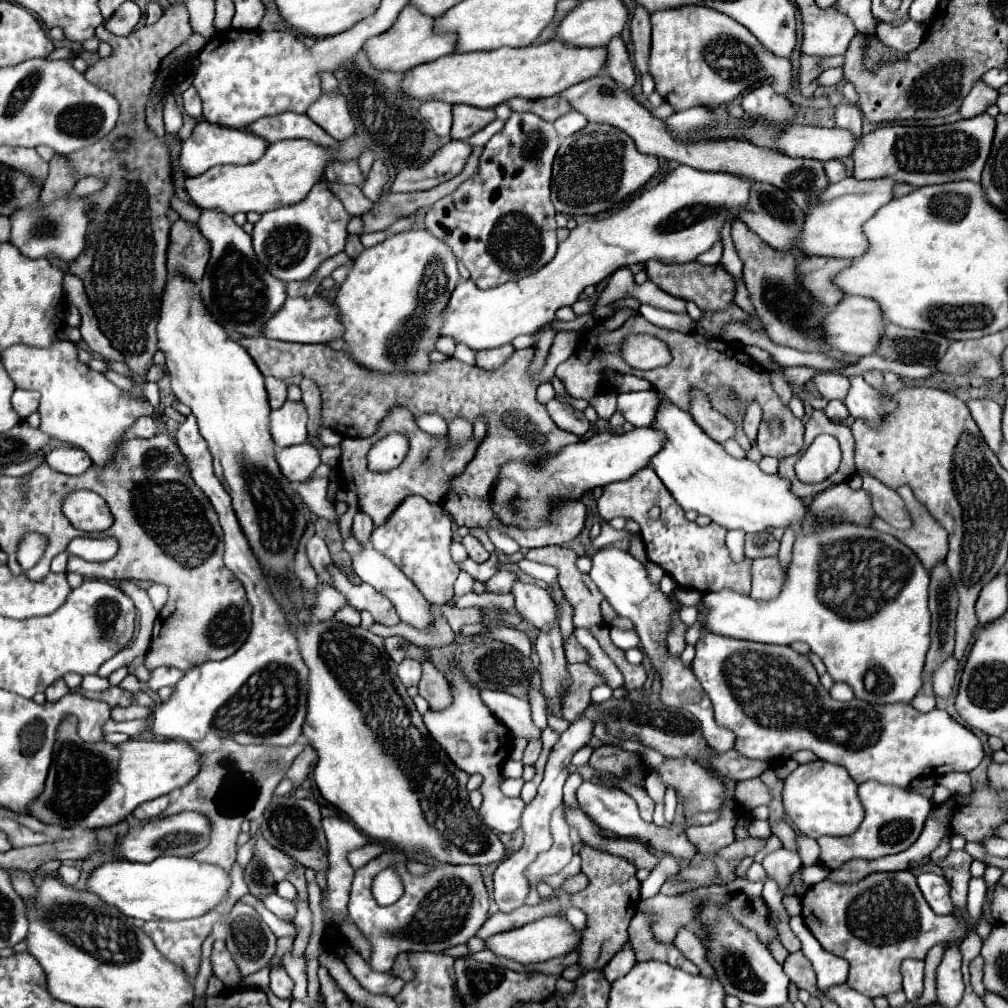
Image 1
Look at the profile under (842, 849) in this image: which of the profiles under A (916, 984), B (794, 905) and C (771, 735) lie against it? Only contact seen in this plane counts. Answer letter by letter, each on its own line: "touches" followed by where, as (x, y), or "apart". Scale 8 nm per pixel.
A: apart
B: apart
C: touches (885, 784)

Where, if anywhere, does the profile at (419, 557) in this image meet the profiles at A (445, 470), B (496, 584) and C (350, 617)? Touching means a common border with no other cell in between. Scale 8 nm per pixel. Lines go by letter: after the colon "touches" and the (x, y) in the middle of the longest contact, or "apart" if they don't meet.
A: touches (403, 500)
B: apart
C: apart

